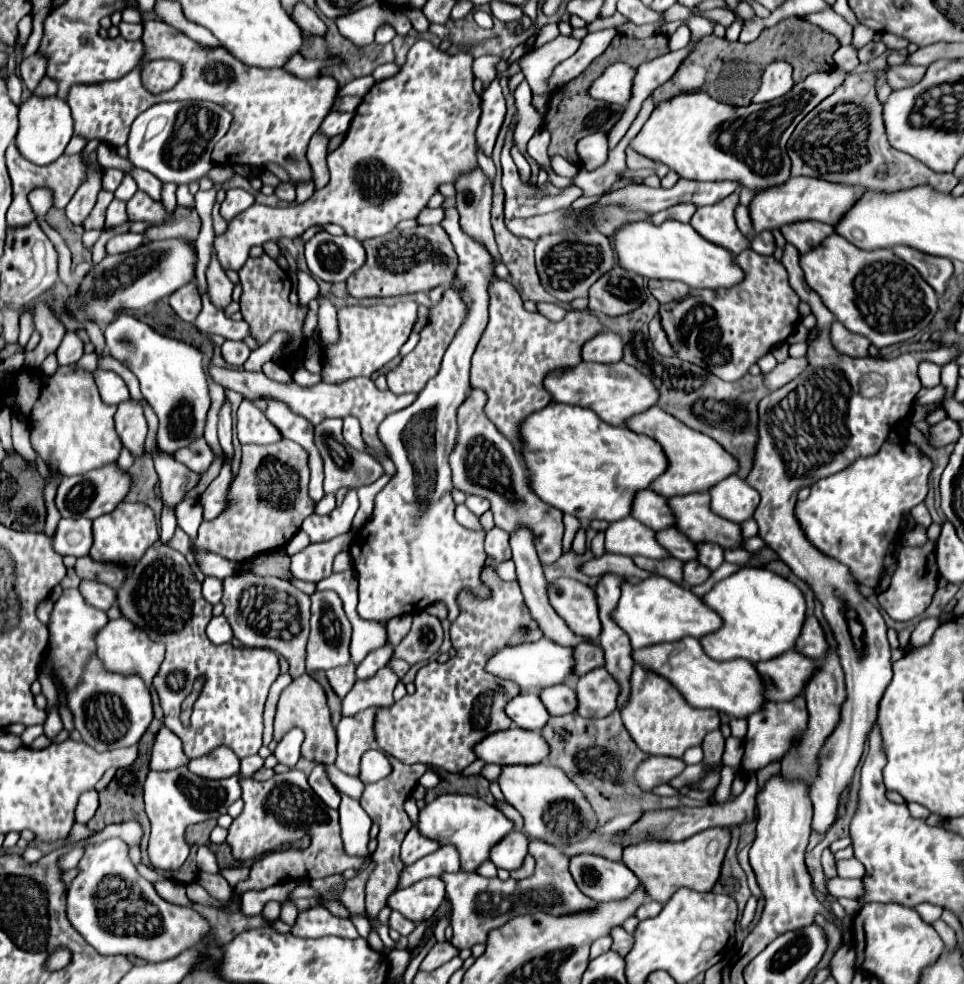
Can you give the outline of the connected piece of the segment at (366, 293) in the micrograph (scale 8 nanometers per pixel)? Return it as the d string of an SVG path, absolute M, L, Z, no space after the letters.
M414 226L392 230L384 236L364 242L366 264L346 280L346 290L354 298L392 298L416 292L430 292L436 286L448 286L456 278L458 258L442 226Z

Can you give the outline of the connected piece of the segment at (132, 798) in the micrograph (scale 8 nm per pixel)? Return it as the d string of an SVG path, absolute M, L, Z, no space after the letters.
M154 718L154 720L150 722L148 730L144 732L144 736L142 736L140 742L138 742L138 748L142 748L142 754L138 754L138 760L136 760L132 766L118 770L116 776L114 776L114 780L106 786L106 790L100 792L100 808L98 808L98 812L94 814L94 818L88 822L88 828L90 828L90 830L100 830L100 828L104 828L106 824L120 824L120 822L136 820L136 822L142 826L142 830L144 830L140 842L140 850L143 858L143 862L141 863L146 866L148 866L147 847L150 836L150 821L146 818L146 812L144 812L144 800L142 800L144 790L142 790L142 784L144 784L146 772L148 772L148 750L150 750L150 746L152 746L152 738L156 736L156 730L160 728L160 724L162 724L160 718Z

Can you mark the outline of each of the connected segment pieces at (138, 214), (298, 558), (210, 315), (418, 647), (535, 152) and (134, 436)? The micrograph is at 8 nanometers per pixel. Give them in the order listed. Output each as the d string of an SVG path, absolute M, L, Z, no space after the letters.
M136 192L130 200L128 200L128 218L132 222L148 222L150 228L146 228L144 236L148 240L160 240L160 238L174 238L174 236L182 236L188 240L196 240L198 230L200 230L200 216L194 208L186 208L186 206L176 206L174 212L168 212L164 208L162 202L152 200L146 192Z
M354 532L340 534L326 542L308 544L302 552L294 554L290 560L290 570L296 578L308 582L320 582L332 574L332 562L338 552L347 551L352 544Z
M208 290L202 294L202 312L198 314L196 322L198 330L208 332L208 334L220 334L228 340L242 340L244 336L248 336L248 324L246 322L234 322L230 320L222 308L214 306Z
M420 612L414 616L412 630L408 636L396 646L392 658L406 660L408 664L416 664L422 660L428 660L434 656L442 644L442 626L436 616L430 616L428 612Z
M545 128L537 131L527 144L527 151L531 157L539 162L539 157L549 157L548 145L550 144L550 133Z
M134 400L118 404L118 412L114 416L116 432L122 440L122 446L138 460L146 454L144 442L148 434L148 422L142 414L142 406Z

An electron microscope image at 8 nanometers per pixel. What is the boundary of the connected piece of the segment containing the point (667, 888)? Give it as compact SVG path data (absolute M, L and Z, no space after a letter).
M708 828L680 842L644 842L624 850L624 864L648 886L648 896L666 904L672 894L688 886L696 892L710 892L720 878L724 854L730 846L730 828Z

